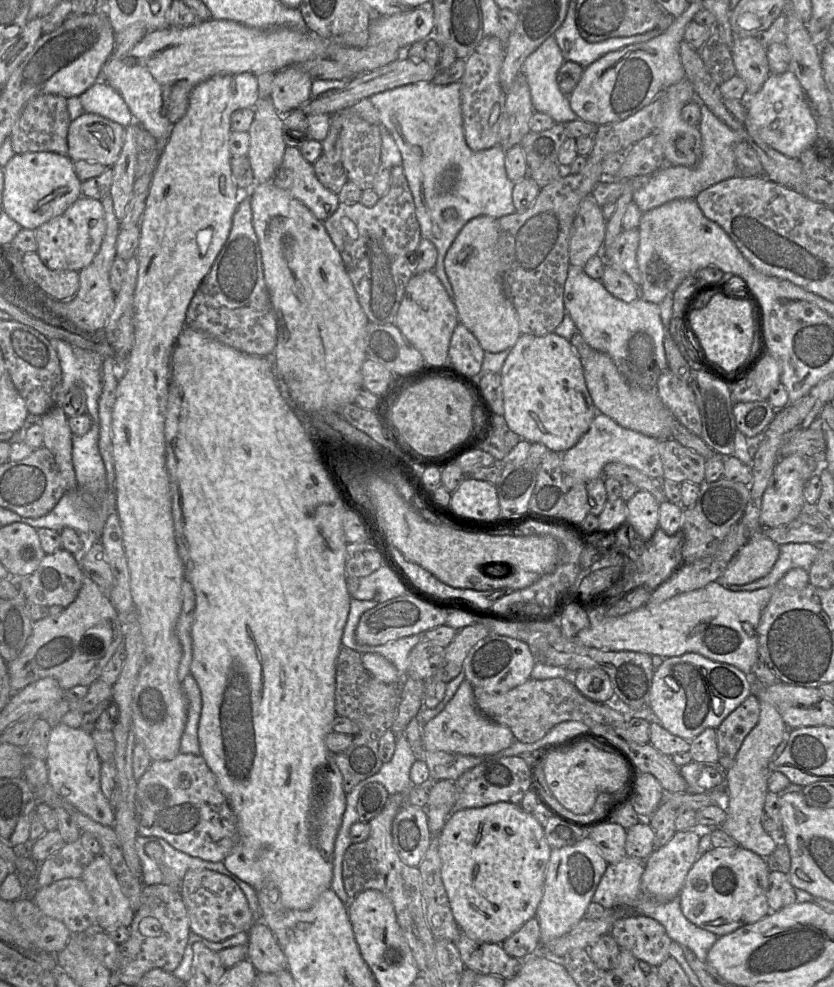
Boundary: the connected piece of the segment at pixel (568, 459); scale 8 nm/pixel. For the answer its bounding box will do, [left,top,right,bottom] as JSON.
[563,413,664,482]

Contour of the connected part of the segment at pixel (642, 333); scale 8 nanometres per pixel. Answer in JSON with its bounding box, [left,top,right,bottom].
[564,264,668,390]

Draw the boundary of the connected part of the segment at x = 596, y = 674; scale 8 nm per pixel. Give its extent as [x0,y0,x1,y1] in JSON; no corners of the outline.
[571,668,615,703]

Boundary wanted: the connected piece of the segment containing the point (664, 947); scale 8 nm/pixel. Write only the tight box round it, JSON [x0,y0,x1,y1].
[610,915,672,967]

